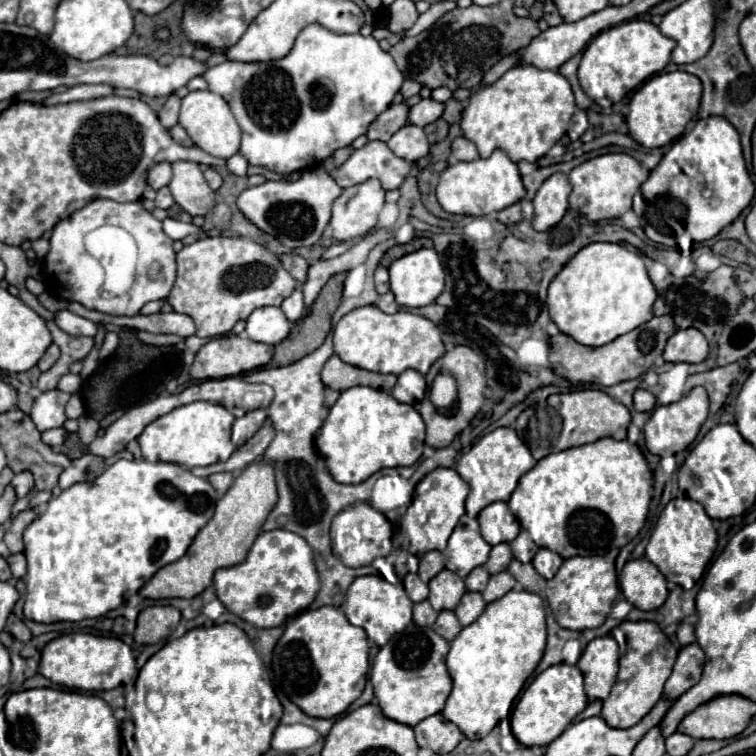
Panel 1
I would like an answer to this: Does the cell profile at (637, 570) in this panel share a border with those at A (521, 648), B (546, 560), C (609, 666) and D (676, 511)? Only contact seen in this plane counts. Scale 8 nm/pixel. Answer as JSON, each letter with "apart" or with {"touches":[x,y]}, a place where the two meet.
{"A":"apart","B":"apart","C":"apart","D":{"touches":[657,568]}}

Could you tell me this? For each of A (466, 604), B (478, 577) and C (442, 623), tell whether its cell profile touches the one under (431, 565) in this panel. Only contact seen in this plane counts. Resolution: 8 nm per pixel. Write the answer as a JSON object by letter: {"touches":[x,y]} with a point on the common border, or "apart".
{"A":"apart","B":"apart","C":"apart"}

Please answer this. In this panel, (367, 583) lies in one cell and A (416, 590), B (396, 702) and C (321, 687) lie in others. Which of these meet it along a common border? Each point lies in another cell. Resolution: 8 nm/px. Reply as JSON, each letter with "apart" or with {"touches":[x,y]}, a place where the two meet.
{"A":{"touches":[409,597]},"B":{"touches":[395,634]},"C":{"touches":[356,625]}}

